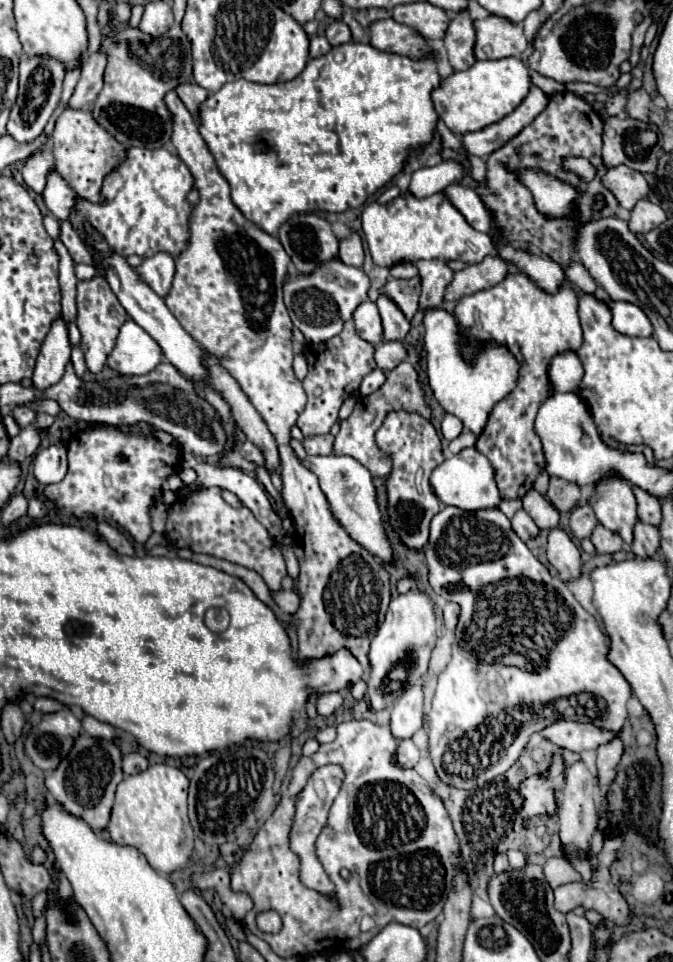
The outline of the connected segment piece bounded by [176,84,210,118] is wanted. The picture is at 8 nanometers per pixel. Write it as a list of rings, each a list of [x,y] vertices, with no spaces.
[[[182,84],[180,88],[176,88],[176,94],[180,96],[180,100],[184,102],[184,106],[188,108],[188,112],[198,118],[198,108],[200,104],[210,96],[204,88],[200,88],[198,84]]]

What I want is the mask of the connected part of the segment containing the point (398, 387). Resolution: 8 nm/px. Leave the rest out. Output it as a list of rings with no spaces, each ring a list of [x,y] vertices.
[[[402,362],[398,368],[388,372],[386,382],[380,386],[378,392],[374,392],[372,396],[358,398],[350,418],[340,422],[340,432],[334,438],[334,452],[356,458],[360,464],[364,464],[372,472],[372,476],[388,476],[392,472],[392,458],[390,458],[390,454],[386,454],[384,450],[378,448],[374,434],[382,426],[384,418],[394,410],[416,412],[416,414],[420,414],[424,418],[432,416],[432,410],[430,410],[430,406],[426,402],[424,388],[420,384],[420,376],[418,376],[416,368],[410,362]]]

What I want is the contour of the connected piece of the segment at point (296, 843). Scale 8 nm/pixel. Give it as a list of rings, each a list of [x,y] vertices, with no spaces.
[[[328,764],[324,768],[318,768],[310,776],[306,788],[300,794],[300,800],[298,800],[298,806],[296,806],[296,824],[292,826],[292,850],[302,860],[302,880],[304,880],[304,884],[310,886],[310,888],[314,888],[314,890],[318,890],[318,892],[322,892],[332,902],[336,902],[336,888],[334,888],[332,880],[328,878],[328,874],[318,864],[318,858],[316,858],[316,840],[318,840],[322,828],[326,826],[328,812],[330,812],[330,808],[334,804],[334,798],[340,792],[342,780],[344,780],[344,770],[340,766]]]

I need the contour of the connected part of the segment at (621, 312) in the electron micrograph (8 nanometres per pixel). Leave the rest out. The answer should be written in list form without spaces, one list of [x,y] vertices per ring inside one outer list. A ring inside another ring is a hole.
[[[608,302],[612,310],[612,326],[626,336],[652,336],[654,328],[648,316],[630,302]]]

